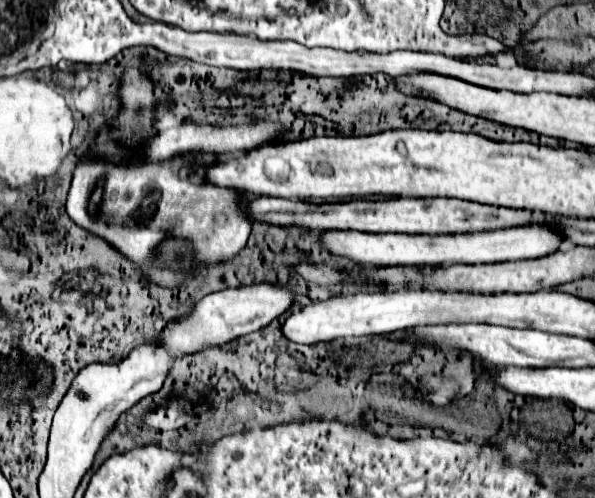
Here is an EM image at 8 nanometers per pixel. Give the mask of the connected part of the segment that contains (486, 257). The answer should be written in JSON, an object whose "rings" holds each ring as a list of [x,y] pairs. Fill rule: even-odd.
{"rings":[[[512,227],[502,231],[470,235],[402,235],[402,233],[362,233],[362,231],[322,231],[318,245],[330,255],[350,259],[352,263],[386,267],[386,265],[444,265],[444,263],[500,263],[546,257],[560,249],[562,237],[550,227]]]}

